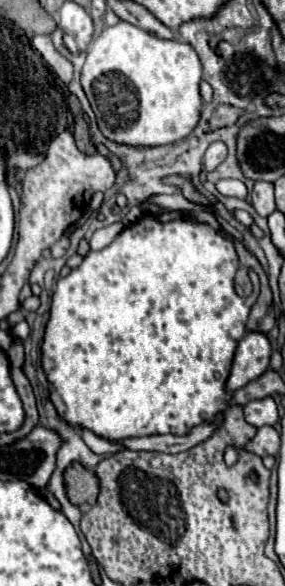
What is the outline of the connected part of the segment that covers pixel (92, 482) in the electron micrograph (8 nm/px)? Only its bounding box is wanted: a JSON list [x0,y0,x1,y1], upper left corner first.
[65,461,99,505]

